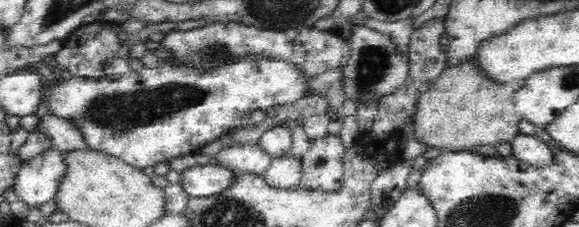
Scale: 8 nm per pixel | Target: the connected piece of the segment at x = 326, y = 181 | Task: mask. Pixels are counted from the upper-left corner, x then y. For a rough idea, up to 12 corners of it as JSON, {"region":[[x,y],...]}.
{"region":[[338,135],[310,141],[298,186],[333,191],[344,177]]}

